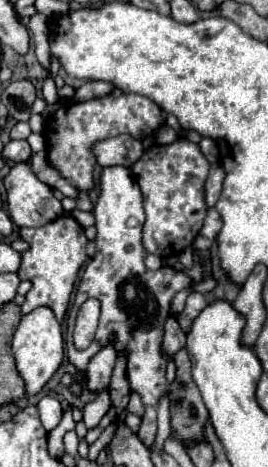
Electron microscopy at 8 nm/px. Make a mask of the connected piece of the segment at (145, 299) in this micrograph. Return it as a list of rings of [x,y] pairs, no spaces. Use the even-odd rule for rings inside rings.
[[[113,166],[113,168],[103,168],[101,172],[101,194],[95,204],[95,228],[97,228],[97,252],[93,260],[87,264],[75,304],[69,312],[67,318],[67,356],[69,362],[85,372],[89,360],[107,344],[113,344],[117,352],[127,352],[127,380],[131,392],[141,396],[143,406],[153,406],[157,408],[159,400],[167,396],[171,400],[171,438],[181,442],[185,448],[203,442],[205,440],[205,426],[209,424],[209,412],[201,400],[201,394],[191,380],[191,360],[187,350],[179,350],[173,354],[175,362],[175,380],[167,382],[165,378],[165,368],[169,362],[169,356],[163,350],[163,324],[171,316],[171,300],[173,296],[191,286],[191,278],[185,272],[175,272],[171,266],[163,266],[157,272],[151,272],[145,264],[145,248],[141,244],[141,228],[145,222],[145,212],[143,212],[143,196],[141,190],[131,176],[129,170],[123,166]],[[129,220],[137,220],[137,226],[129,224]],[[97,298],[101,302],[101,318],[99,318],[99,328],[95,334],[95,340],[89,344],[85,350],[77,350],[73,346],[73,326],[75,326],[75,316],[79,306],[89,300]],[[191,408],[197,410],[195,416],[191,416]]]

